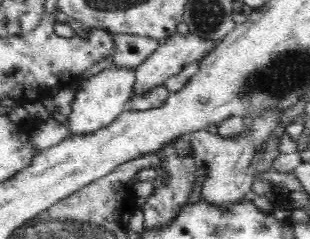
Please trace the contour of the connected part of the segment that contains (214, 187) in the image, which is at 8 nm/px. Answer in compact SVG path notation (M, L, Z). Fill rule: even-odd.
M270 110L264 112L259 118L248 120L252 132L247 136L222 138L220 134L202 130L180 138L184 142L188 142L188 153L184 156L192 156L196 163L207 161L207 166L210 169L204 187L202 187L202 201L217 209L224 209L224 207L234 207L236 203L240 203L244 199L245 195L251 191L258 175L254 169L250 168L250 161L255 156L257 147L266 143L270 138L270 133L278 123L278 115L280 112Z

